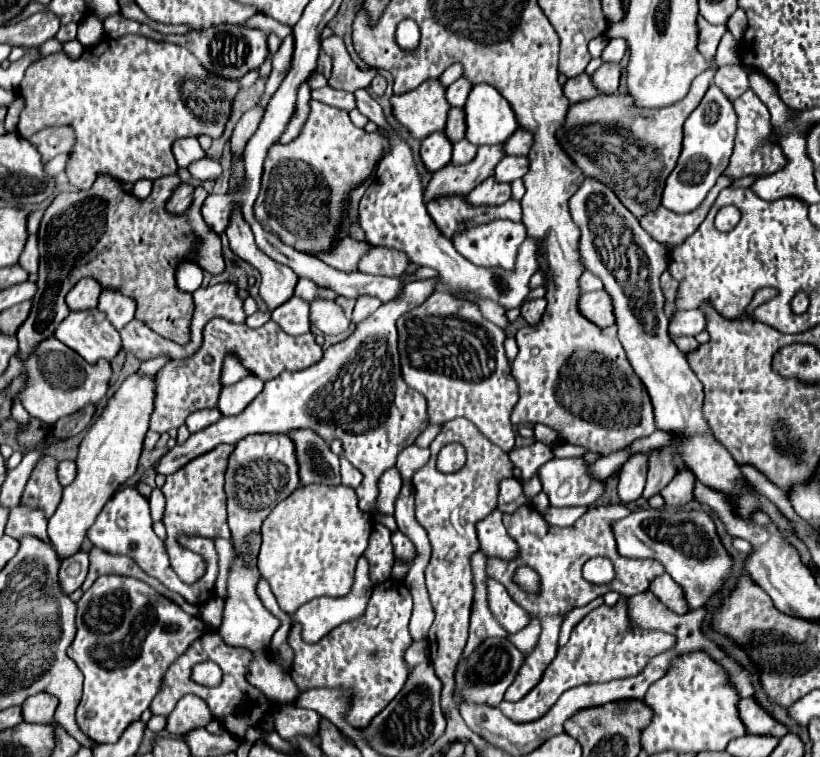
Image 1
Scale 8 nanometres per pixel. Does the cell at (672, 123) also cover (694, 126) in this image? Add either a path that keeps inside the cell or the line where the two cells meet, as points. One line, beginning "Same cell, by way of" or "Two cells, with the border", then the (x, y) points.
Two cells, with the border (661, 202), (661, 193), (665, 188), (666, 178), (675, 168), (682, 151), (685, 121), (699, 106), (701, 99), (711, 88)

